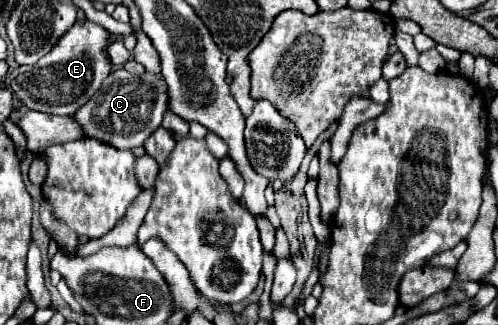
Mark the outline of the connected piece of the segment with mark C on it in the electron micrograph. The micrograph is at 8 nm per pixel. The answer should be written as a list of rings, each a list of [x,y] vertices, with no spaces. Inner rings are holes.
[[[125,68],[113,70],[95,92],[91,102],[85,102],[75,114],[75,122],[83,126],[85,138],[99,138],[119,150],[143,146],[145,138],[151,136],[163,120],[167,110],[167,84],[159,74],[145,72],[141,76],[129,74]]]

